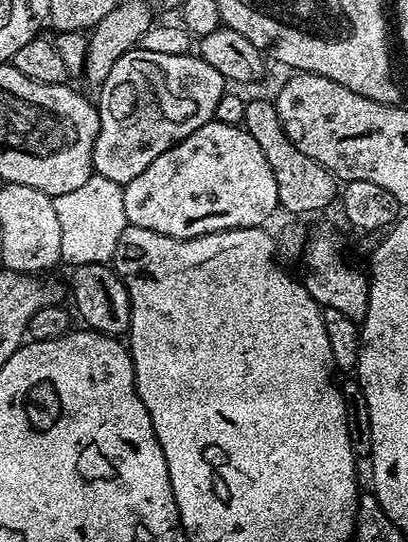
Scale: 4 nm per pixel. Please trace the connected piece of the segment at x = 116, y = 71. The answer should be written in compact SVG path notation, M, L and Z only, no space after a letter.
M135 47L115 66L111 66L111 74L99 85L98 96L95 96L97 113L99 114L99 134L93 147L93 171L103 178L111 178L111 182L126 185L131 178L139 178L159 154L171 150L183 138L195 134L199 126L210 123L215 114L215 106L219 98L227 91L227 82L215 66L207 66L200 58L189 54L155 54L151 50Z

